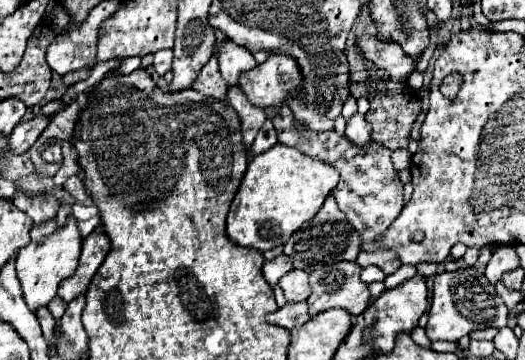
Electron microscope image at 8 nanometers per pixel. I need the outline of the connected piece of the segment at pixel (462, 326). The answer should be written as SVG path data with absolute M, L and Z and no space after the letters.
M457 269L457 271L445 271L441 275L435 275L429 323L425 327L427 337L431 341L441 339L441 341L457 343L461 337L469 335L471 331L487 329L487 327L497 327L497 329L507 327L507 317L509 317L509 309L505 307L505 303L501 303L501 297L495 295L495 289L489 283L489 279L479 271Z

